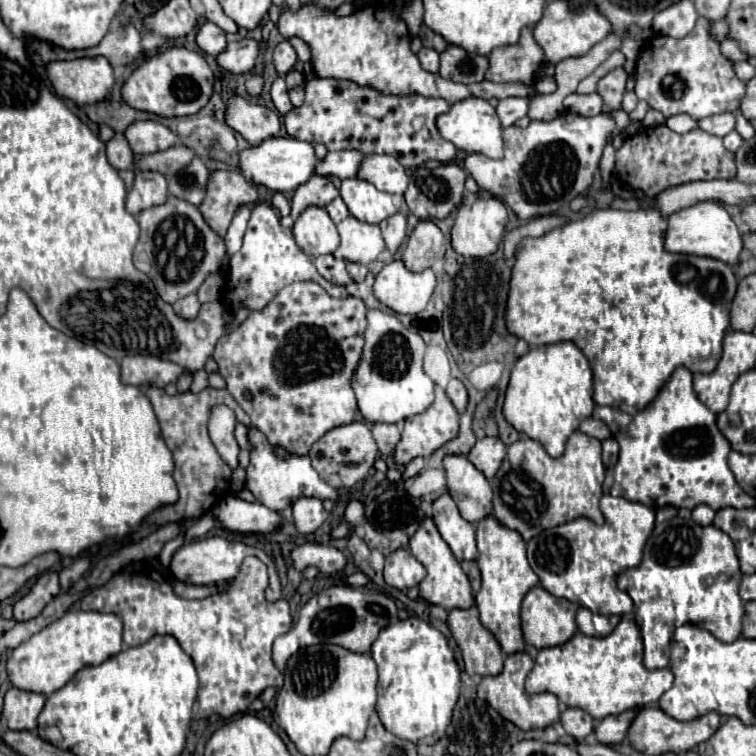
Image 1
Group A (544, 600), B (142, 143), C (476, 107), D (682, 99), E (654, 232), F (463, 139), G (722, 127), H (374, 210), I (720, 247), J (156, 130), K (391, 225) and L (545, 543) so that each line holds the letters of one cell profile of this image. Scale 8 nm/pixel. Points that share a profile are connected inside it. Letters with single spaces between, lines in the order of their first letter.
A
B J
C F
D
E
G
H
I
K
L

